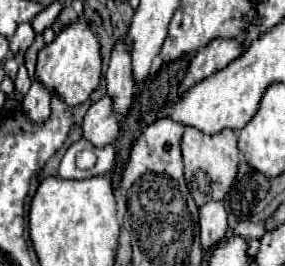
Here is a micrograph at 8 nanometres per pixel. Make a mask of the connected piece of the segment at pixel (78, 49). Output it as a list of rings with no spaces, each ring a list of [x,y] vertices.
[[[87,21],[65,27],[55,37],[53,43],[45,45],[39,51],[35,79],[43,83],[49,93],[59,95],[59,99],[63,99],[69,107],[81,105],[89,99],[89,95],[97,89],[101,79],[101,53],[99,53],[99,41]]]

